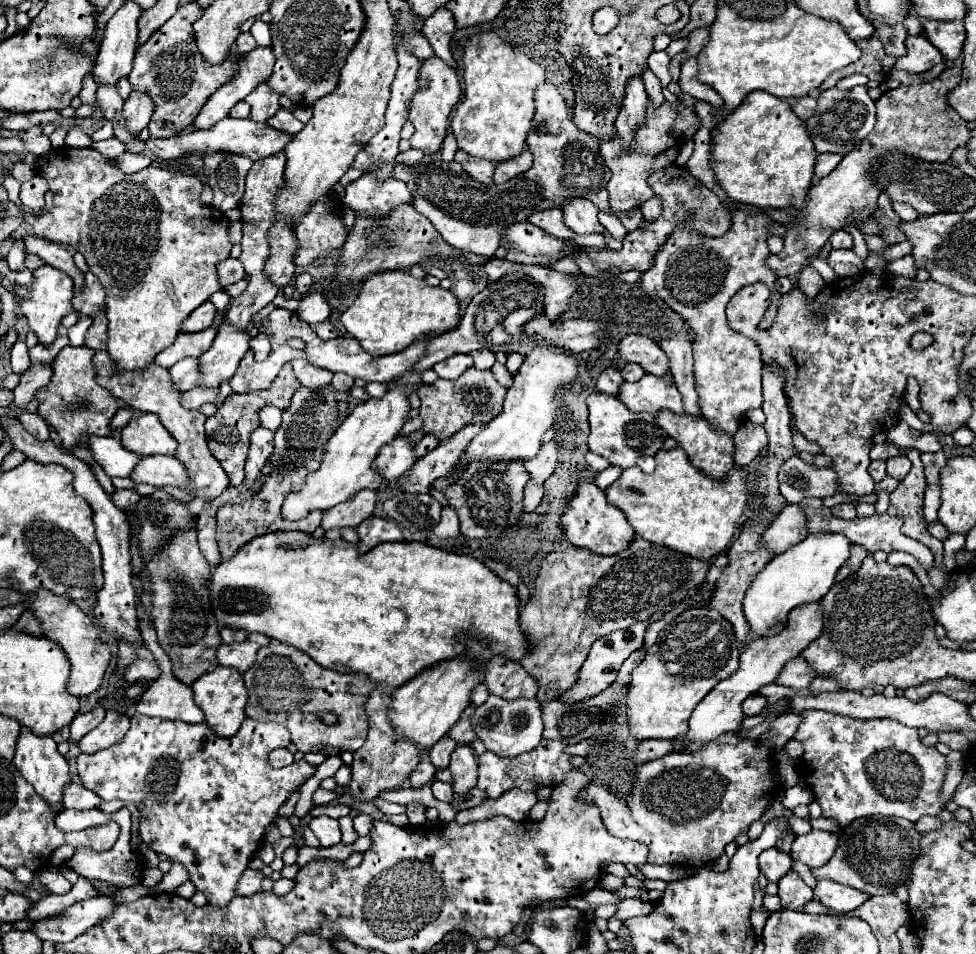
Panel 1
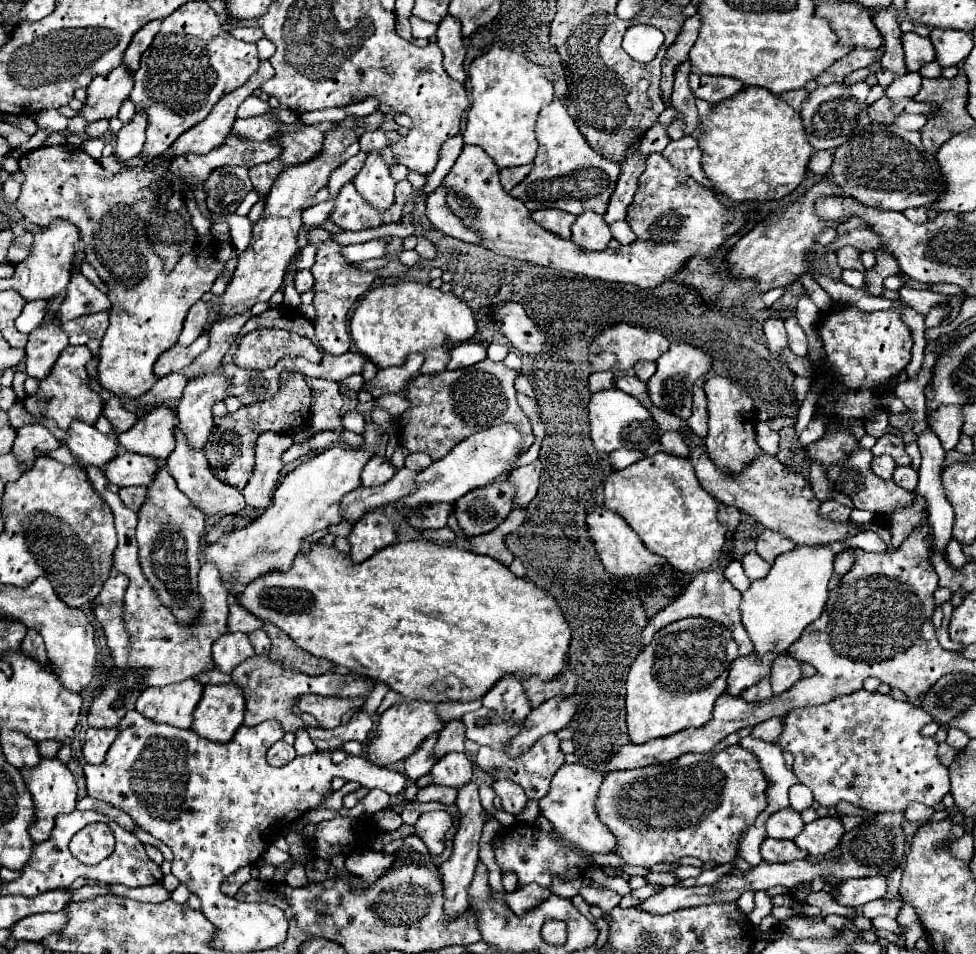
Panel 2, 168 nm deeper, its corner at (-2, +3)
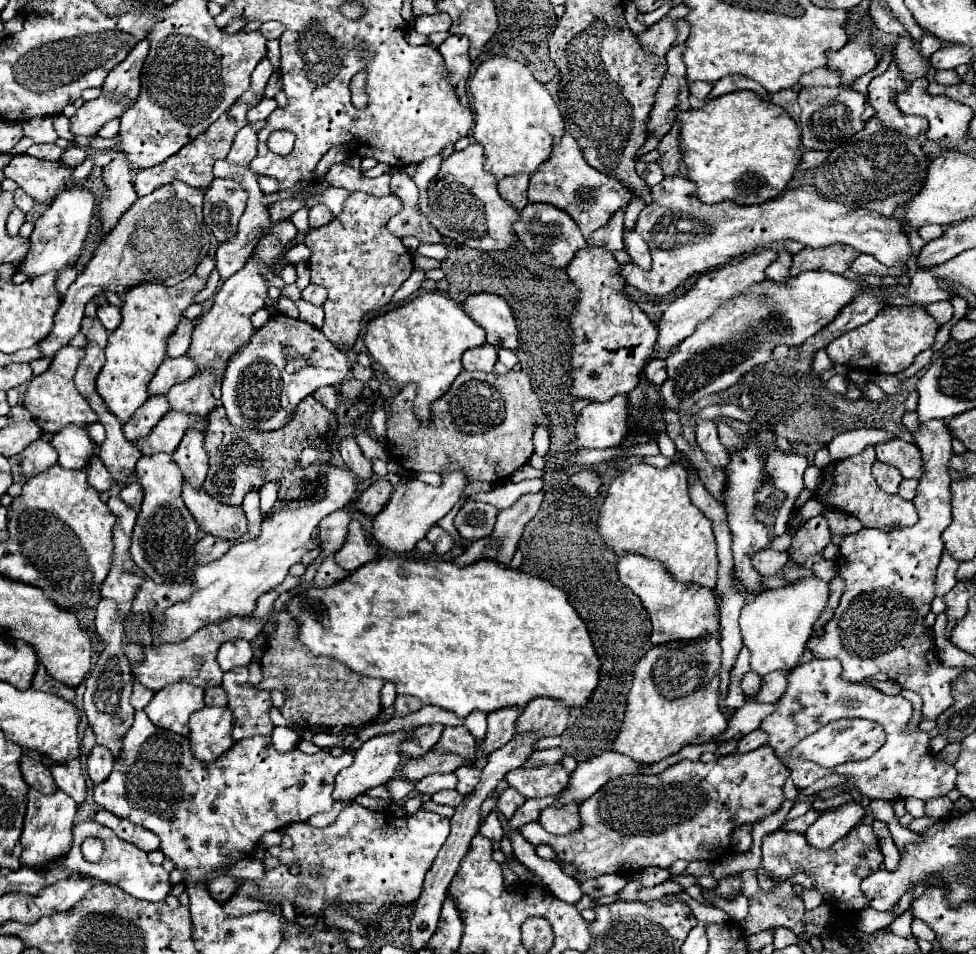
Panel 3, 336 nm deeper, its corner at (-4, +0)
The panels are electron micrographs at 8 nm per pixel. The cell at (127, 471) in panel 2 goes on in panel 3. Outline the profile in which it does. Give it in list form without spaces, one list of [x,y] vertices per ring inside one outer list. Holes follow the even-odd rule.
[[[96,456],[96,458],[92,458],[92,466],[88,466],[86,474],[88,474],[88,484],[90,484],[92,488],[96,488],[98,492],[110,490],[110,488],[112,488],[112,484],[114,484],[114,480],[112,480],[110,472],[106,470],[106,466],[100,462],[100,458],[98,458],[98,456]]]

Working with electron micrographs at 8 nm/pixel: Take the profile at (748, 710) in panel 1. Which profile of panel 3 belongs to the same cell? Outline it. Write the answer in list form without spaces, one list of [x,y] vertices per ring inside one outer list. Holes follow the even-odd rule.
[[[752,670],[748,674],[744,674],[742,676],[742,682],[740,682],[740,686],[742,686],[742,690],[744,690],[744,694],[748,698],[754,696],[760,690],[760,684],[762,684],[762,678],[756,672],[752,672]]]

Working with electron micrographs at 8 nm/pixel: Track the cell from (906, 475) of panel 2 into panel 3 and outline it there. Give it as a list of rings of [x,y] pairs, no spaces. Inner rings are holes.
[[[904,480],[904,482],[900,484],[900,490],[898,490],[900,498],[904,498],[904,500],[914,500],[916,486],[918,486],[918,482],[916,482],[916,480]]]

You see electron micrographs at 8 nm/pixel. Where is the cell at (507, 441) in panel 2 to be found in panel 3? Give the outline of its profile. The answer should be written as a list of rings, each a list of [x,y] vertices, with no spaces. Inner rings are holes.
[[[448,470],[448,472],[442,472],[442,476],[444,476],[444,482],[438,488],[424,484],[420,480],[408,480],[395,486],[386,506],[373,521],[371,538],[378,546],[384,546],[396,554],[410,552],[416,546],[416,542],[422,540],[426,532],[452,510],[452,506],[462,496],[468,484],[468,478],[460,470]]]

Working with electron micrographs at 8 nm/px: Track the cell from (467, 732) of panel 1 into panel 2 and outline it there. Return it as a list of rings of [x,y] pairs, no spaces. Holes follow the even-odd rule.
[[[454,719],[444,725],[444,729],[438,735],[438,743],[434,747],[436,759],[450,751],[464,751],[464,739],[466,739],[466,727],[462,727],[460,719]]]

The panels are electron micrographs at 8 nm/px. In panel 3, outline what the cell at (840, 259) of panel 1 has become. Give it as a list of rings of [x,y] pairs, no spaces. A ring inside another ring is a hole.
[[[860,254],[854,264],[852,264],[852,270],[858,272],[858,274],[878,274],[878,276],[900,276],[906,272],[906,266],[884,266],[880,264],[876,258],[872,258],[870,254]]]

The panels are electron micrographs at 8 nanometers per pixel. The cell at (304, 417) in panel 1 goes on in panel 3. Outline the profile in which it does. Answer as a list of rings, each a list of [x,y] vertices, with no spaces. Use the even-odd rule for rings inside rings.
[[[206,534],[204,538],[200,538],[194,546],[194,556],[196,556],[196,562],[198,564],[208,564],[216,558],[220,558],[222,554],[226,554],[226,550],[234,546],[234,542],[226,542],[222,538],[216,538],[216,536],[210,536]]]

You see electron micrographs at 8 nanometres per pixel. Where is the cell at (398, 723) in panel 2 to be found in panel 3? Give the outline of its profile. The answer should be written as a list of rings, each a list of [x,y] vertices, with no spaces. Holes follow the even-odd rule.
[[[394,732],[394,734],[384,734],[384,736],[376,736],[368,742],[362,744],[360,750],[354,752],[354,762],[352,766],[344,768],[338,776],[336,776],[336,782],[334,782],[334,792],[332,792],[332,798],[334,800],[346,800],[346,802],[352,802],[356,796],[360,794],[366,794],[370,788],[376,788],[380,784],[386,784],[394,772],[400,768],[402,764],[402,758],[400,758],[400,744],[410,738],[412,732]]]

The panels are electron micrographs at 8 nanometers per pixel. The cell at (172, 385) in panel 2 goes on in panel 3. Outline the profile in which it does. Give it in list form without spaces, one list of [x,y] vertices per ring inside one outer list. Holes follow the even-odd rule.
[[[152,396],[148,398],[134,414],[132,418],[122,426],[124,436],[128,442],[136,442],[152,432],[152,428],[158,424],[158,420],[168,412],[168,400],[166,396]]]

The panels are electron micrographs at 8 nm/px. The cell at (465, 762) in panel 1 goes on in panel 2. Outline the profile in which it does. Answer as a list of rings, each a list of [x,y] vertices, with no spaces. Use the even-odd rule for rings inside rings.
[[[474,781],[456,787],[458,799],[456,799],[456,807],[458,807],[458,831],[454,837],[454,845],[452,845],[452,855],[450,859],[446,859],[440,865],[440,873],[442,873],[442,883],[444,883],[444,897],[446,897],[446,915],[456,917],[460,913],[464,913],[468,909],[468,887],[474,879],[474,871],[478,865],[478,843],[480,843],[480,835],[482,835],[482,827],[484,827],[484,819],[482,819],[482,805],[478,799],[478,785]]]

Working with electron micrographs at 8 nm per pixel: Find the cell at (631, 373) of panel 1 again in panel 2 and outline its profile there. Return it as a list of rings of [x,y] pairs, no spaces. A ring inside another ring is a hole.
[[[638,361],[634,367],[634,375],[640,379],[640,381],[648,381],[652,375],[654,375],[654,371],[656,371],[656,363],[652,363],[652,361]]]

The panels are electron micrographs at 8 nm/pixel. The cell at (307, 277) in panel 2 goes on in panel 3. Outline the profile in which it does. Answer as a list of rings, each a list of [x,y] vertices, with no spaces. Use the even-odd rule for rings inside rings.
[[[310,284],[310,286],[302,292],[302,298],[304,298],[306,302],[314,304],[314,306],[324,306],[328,294],[326,294],[326,290],[324,290],[322,286],[314,286],[314,284]]]

